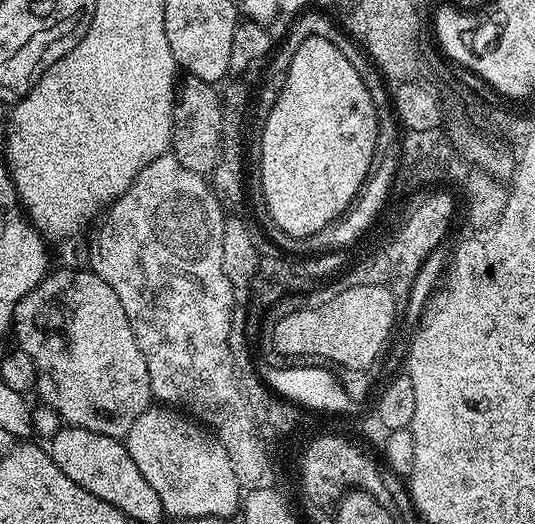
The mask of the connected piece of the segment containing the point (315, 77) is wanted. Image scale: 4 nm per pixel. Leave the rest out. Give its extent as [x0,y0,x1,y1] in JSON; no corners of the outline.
[260,37,378,237]

